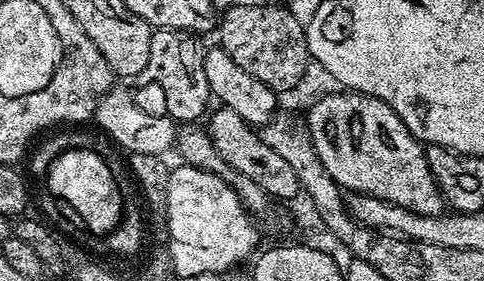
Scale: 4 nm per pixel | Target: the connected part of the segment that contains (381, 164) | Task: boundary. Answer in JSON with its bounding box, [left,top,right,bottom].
[307,90,447,214]

